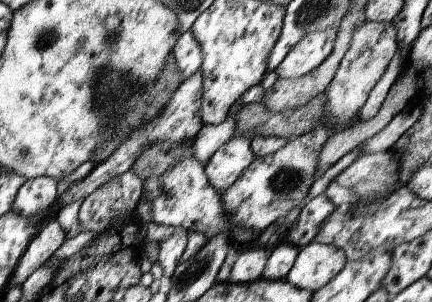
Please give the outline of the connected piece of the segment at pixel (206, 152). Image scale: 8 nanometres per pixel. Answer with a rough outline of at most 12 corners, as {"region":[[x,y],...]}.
{"region":[[236,119],[205,124],[194,157],[204,167],[236,135]]}

